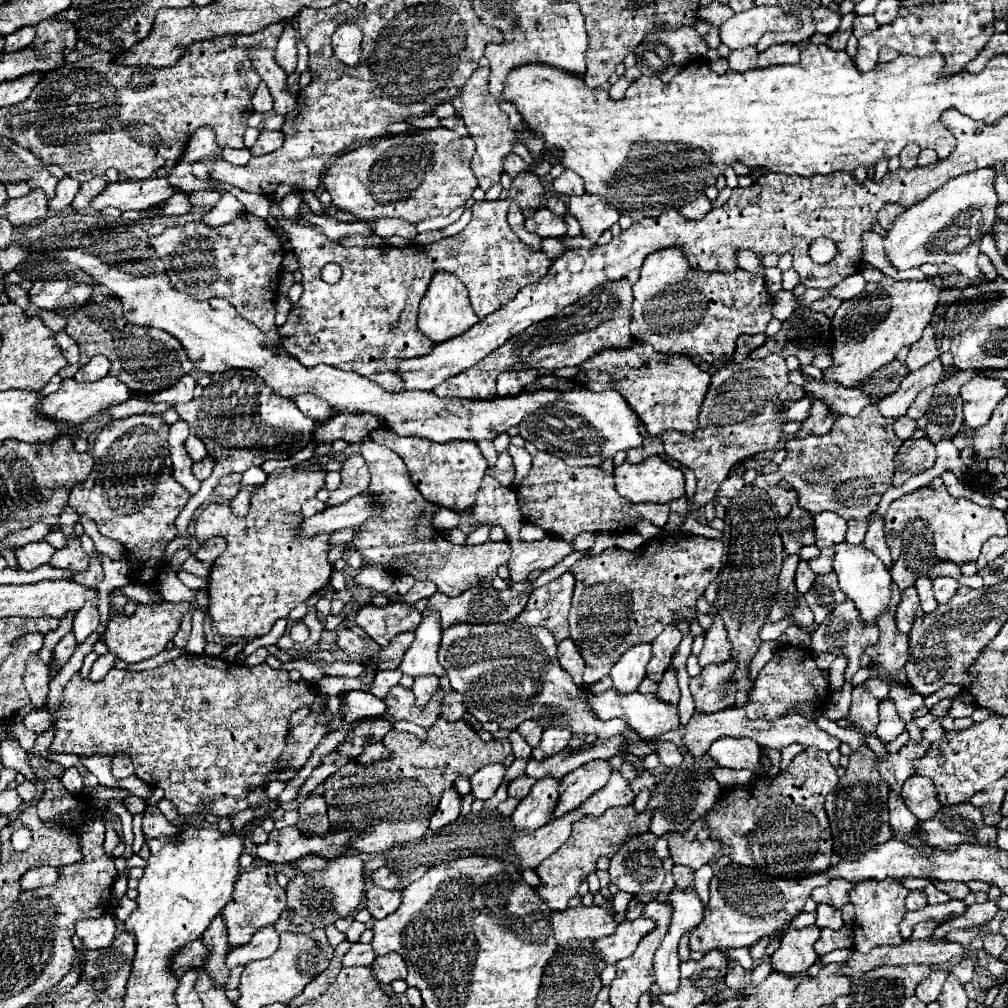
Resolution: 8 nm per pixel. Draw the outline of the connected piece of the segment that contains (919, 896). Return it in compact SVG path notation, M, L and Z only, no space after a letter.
M914 890L914 892L910 892L910 894L906 896L906 908L908 908L910 912L920 910L920 908L924 908L926 904L928 904L928 902L926 902L926 894L920 892L920 890Z

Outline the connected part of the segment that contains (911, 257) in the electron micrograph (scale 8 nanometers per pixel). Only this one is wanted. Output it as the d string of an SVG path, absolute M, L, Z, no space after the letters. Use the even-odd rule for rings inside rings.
M974 170L964 176L948 180L944 186L926 196L924 200L916 202L912 208L906 208L894 222L892 228L884 236L884 252L890 264L900 272L914 266L922 266L926 262L938 264L946 262L952 264L964 274L966 278L978 278L980 270L976 266L976 256L980 248L980 240L988 230L994 226L996 220L996 206L998 197L994 188L994 170ZM962 228L972 228L972 232L962 234ZM958 236L970 238L964 250L954 250L952 254L952 240Z

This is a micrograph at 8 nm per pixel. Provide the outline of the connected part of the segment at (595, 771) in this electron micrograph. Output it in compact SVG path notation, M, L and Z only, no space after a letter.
M592 760L576 768L568 776L564 776L558 786L560 796L552 810L550 820L554 820L556 816L564 816L572 808L578 808L588 796L604 788L608 778L610 778L610 766L606 760Z

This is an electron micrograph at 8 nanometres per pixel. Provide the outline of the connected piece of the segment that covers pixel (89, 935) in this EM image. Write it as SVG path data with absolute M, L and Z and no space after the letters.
M104 914L100 918L88 918L76 922L76 934L84 942L88 950L106 948L116 938L116 922L112 914Z

